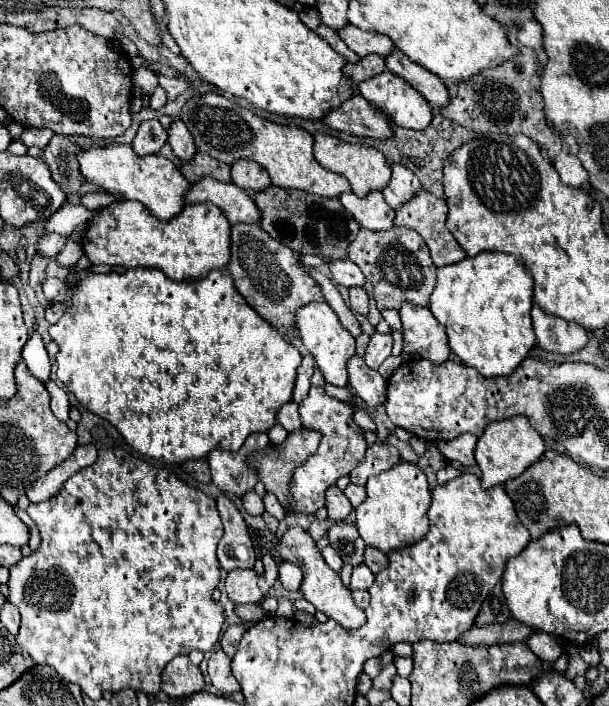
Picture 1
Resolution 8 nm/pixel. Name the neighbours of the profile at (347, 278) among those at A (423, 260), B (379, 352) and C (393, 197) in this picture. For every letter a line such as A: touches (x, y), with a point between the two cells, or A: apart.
A: touches (359, 267)
B: apart
C: apart

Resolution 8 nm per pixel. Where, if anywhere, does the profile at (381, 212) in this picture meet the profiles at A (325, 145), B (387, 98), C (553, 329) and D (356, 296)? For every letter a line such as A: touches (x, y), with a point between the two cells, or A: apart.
A: touches (366, 195)
B: apart
C: apart
D: apart

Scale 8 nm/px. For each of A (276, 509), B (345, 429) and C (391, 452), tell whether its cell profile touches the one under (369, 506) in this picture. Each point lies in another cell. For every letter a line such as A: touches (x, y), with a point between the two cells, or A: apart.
A: apart
B: apart
C: touches (382, 472)

